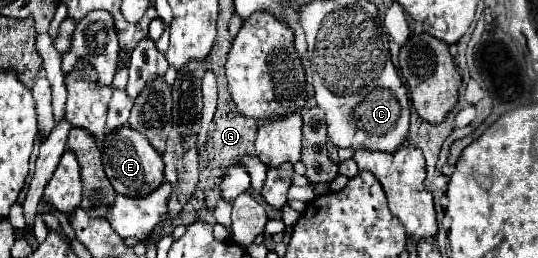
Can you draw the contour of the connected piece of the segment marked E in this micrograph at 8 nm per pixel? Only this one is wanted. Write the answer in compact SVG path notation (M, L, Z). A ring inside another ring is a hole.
M120 127L106 137L102 145L102 165L114 191L126 197L146 197L164 183L162 155L148 145L146 137L140 137L140 133L128 127Z

